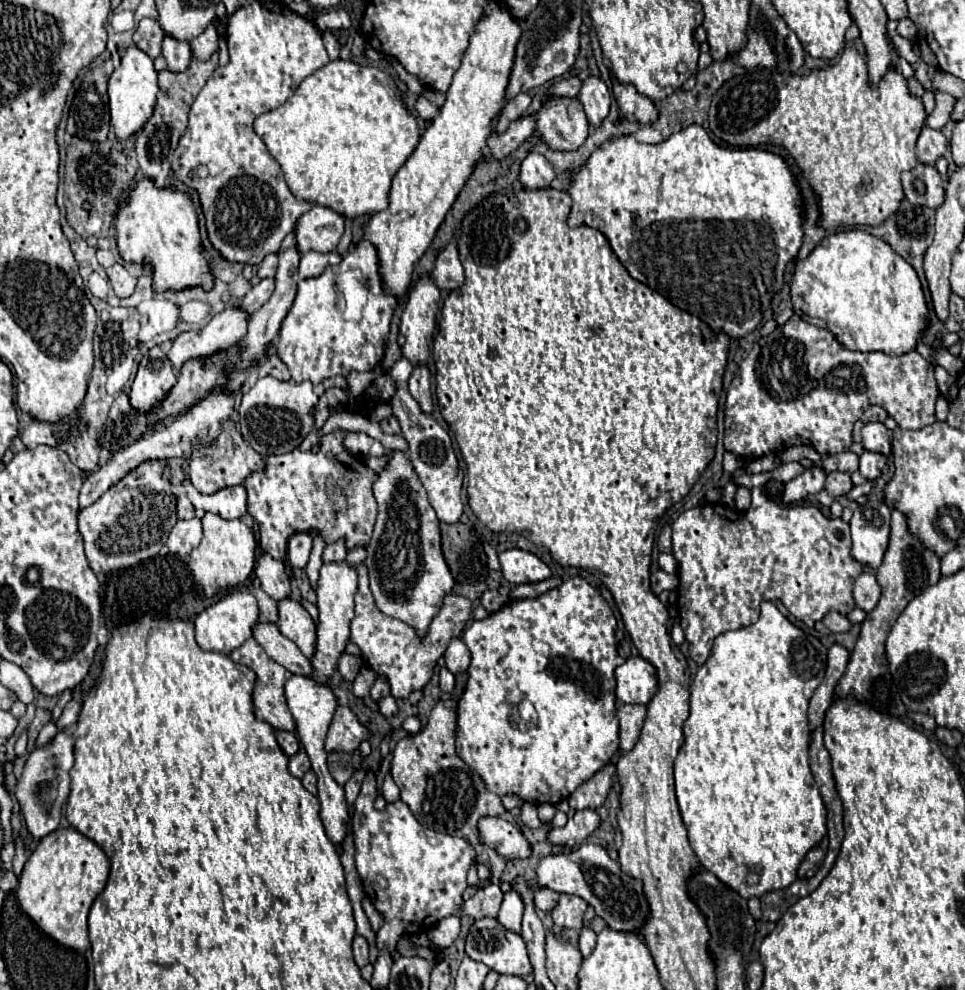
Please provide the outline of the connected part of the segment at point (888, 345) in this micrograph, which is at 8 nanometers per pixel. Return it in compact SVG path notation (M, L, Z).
M864 230L832 234L806 260L798 260L790 294L800 318L832 332L848 350L902 356L916 348L928 326L928 306L916 270L884 240Z

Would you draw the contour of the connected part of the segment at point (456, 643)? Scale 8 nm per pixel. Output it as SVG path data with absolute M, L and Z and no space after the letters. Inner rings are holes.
M452 638L446 652L444 652L444 660L446 660L446 668L452 674L464 672L470 666L470 650L466 648L466 644L462 642L462 638Z

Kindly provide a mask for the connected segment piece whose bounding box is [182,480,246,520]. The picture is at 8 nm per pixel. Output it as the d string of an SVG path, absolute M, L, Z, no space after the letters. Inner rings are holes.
M182 480L190 502L194 508L202 508L204 512L218 512L222 518L232 520L232 518L242 518L246 514L246 490L244 486L234 486L234 488L222 488L210 496L200 494L190 480Z

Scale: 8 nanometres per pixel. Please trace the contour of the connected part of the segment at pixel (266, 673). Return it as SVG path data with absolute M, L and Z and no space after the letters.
M246 640L246 644L242 644L240 648L236 648L234 652L228 654L228 658L232 658L236 664L244 664L248 666L254 674L256 674L256 684L254 684L254 692L252 692L252 704L254 704L254 714L258 720L268 722L274 730L288 730L294 732L296 730L296 722L288 710L286 704L286 696L284 696L284 684L286 680L292 676L286 668L282 668L278 662L270 660L270 656L266 656L264 648L254 640Z

